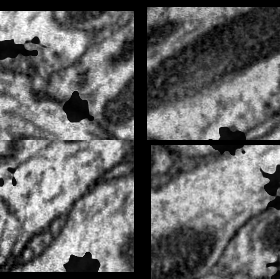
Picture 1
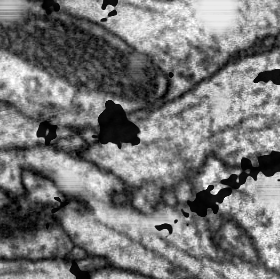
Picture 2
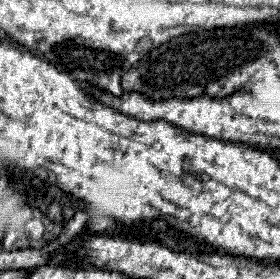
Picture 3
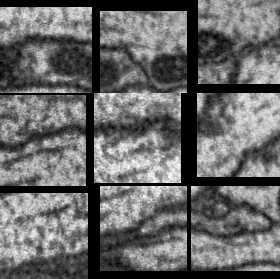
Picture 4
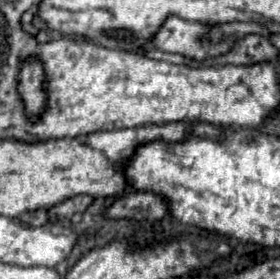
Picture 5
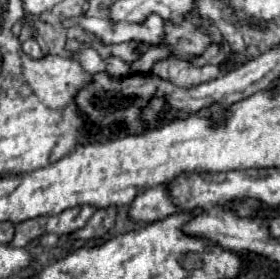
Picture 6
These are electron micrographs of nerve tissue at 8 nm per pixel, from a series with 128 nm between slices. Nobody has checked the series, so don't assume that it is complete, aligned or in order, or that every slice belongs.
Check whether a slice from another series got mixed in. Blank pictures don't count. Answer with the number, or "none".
none

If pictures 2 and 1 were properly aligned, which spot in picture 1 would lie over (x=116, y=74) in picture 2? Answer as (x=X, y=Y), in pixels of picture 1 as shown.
(x=162, y=85)

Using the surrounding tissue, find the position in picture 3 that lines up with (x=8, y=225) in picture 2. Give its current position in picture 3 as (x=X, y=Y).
(x=257, y=234)

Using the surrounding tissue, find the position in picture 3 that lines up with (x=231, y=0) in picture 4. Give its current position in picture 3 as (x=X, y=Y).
(x=60, y=4)

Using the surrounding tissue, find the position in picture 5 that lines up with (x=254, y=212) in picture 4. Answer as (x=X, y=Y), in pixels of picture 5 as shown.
(x=43, y=205)

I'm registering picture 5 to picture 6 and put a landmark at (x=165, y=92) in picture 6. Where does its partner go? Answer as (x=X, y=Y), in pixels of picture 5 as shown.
(x=179, y=75)

